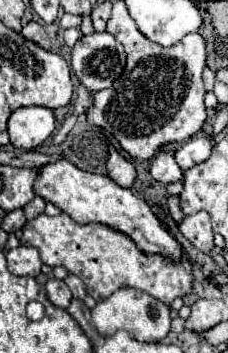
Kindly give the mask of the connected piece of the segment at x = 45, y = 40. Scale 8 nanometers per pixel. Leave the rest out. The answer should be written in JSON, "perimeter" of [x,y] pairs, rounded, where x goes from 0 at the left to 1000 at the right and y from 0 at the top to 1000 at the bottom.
{"perimeter":[[[127,59],[118,71],[101,71],[92,99],[118,105],[118,110],[136,110],[145,122],[162,122],[189,139],[224,139],[224,110],[215,110],[197,76],[180,65],[162,65],[162,59]]]}

